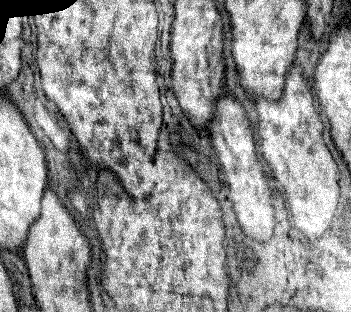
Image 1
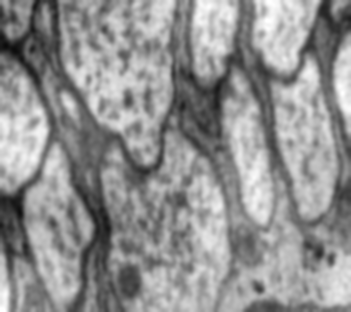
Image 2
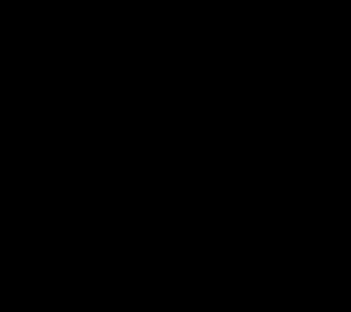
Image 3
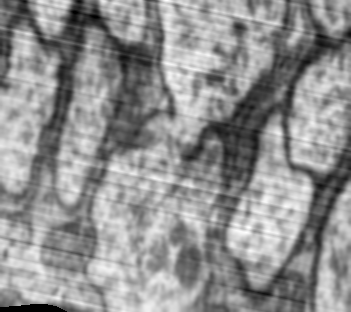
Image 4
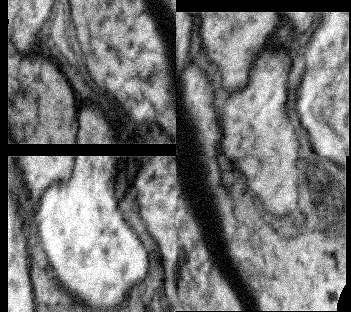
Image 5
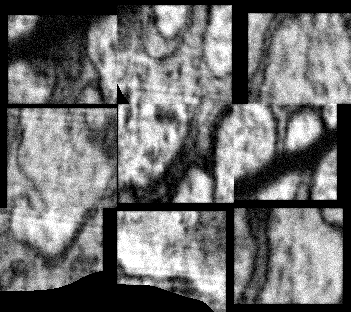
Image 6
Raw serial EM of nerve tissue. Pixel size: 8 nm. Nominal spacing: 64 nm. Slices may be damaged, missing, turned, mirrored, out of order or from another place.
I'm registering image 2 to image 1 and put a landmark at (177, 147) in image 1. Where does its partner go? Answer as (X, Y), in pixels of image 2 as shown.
(184, 125)

